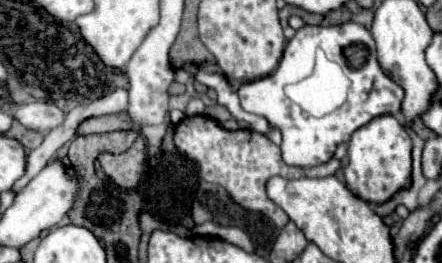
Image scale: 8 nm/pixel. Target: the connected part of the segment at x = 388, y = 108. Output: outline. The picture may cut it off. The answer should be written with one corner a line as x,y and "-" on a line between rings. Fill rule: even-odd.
346,22
340,26
304,26
304,28
300,28
296,32
296,36
292,40
288,40
278,68
274,72
270,72
268,76
240,84
238,96
240,96
240,104
246,112
266,118
272,128
278,128
282,132
280,150
282,150
282,158
286,164
298,166
298,168
312,168
312,166
320,166
320,164
326,164
328,160
332,160
336,146
342,142
348,142
352,132
364,124
368,124
372,118
376,118
380,114
398,114
400,102
404,98
404,88
400,88
400,84
396,84
392,78
388,78
384,74
384,70
380,68
378,56
376,56
376,42
372,40
372,34
362,24
-
316,48
324,50
326,58
336,62
344,70
346,78
350,80
350,88
348,88
344,104
338,106
334,112
328,110
328,114
308,114
304,110
302,82
318,78
318,74
316,74

